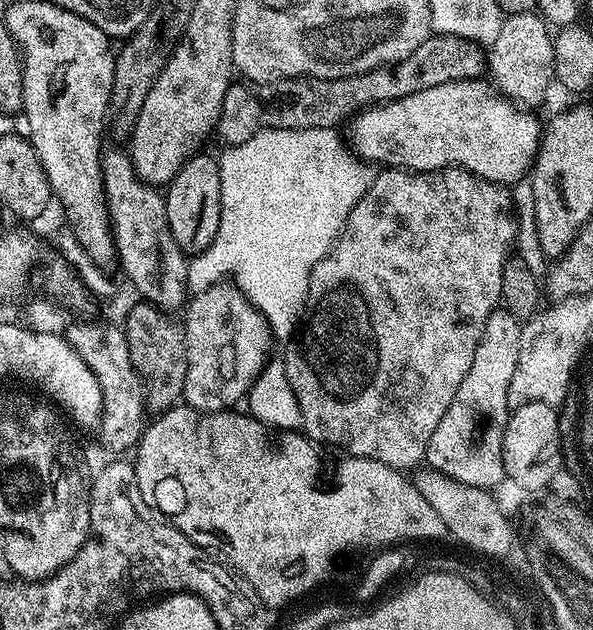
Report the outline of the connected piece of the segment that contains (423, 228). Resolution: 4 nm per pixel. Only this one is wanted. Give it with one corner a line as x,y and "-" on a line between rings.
445,168
443,172
434,173
407,170
380,170
375,173
366,194
357,202
354,210
350,210
348,221
344,223
344,231
341,232
340,239
336,241
332,251
318,262
318,266
314,266
314,270
310,274
308,301
304,307
304,314
298,325
298,331
291,340
287,341
285,348
288,349
282,353
286,378
298,398
298,406
302,410
302,428
309,440
319,442
321,445
333,444
334,447
341,448
341,453
350,456
365,456
368,460
377,460
386,466
401,470
409,470
408,468
412,467
415,469
424,460
426,446
430,442
430,434
434,434
434,430
438,430
438,422
442,422
442,414
446,414
446,410
450,410
450,402
454,402
454,394
458,394
458,386
462,386
462,378
466,378
466,370
470,370
470,364
474,362
474,352
478,350
478,342
482,338
482,330
486,330
486,322
490,318
490,314
497,311
502,304
504,265
513,255
511,254
512,243
516,240
516,216
512,213
512,200
508,197
508,192
507,187
492,184
489,180
483,180
481,176
476,176
473,172
465,172
462,168

